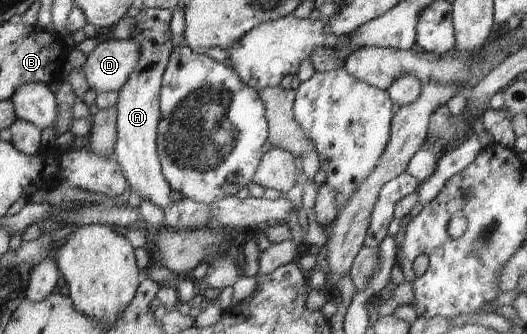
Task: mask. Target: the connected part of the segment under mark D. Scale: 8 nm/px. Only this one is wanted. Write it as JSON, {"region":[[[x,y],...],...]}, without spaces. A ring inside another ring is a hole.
{"region":[[[133,39],[100,43],[82,67],[89,88],[97,94],[119,92],[139,64],[140,56],[140,45]]]}

